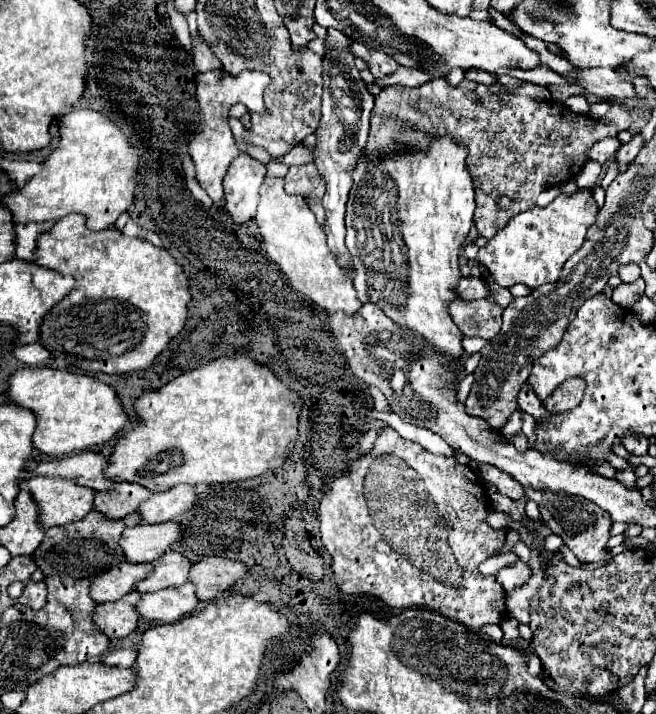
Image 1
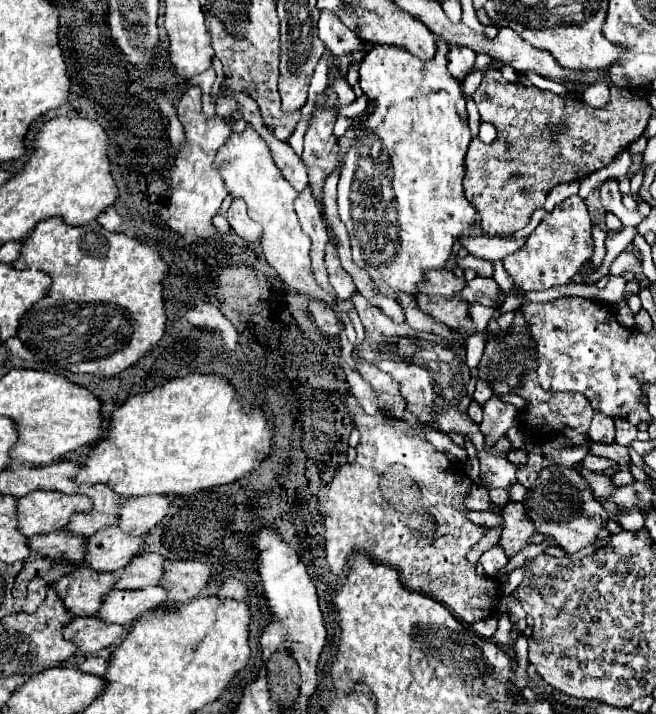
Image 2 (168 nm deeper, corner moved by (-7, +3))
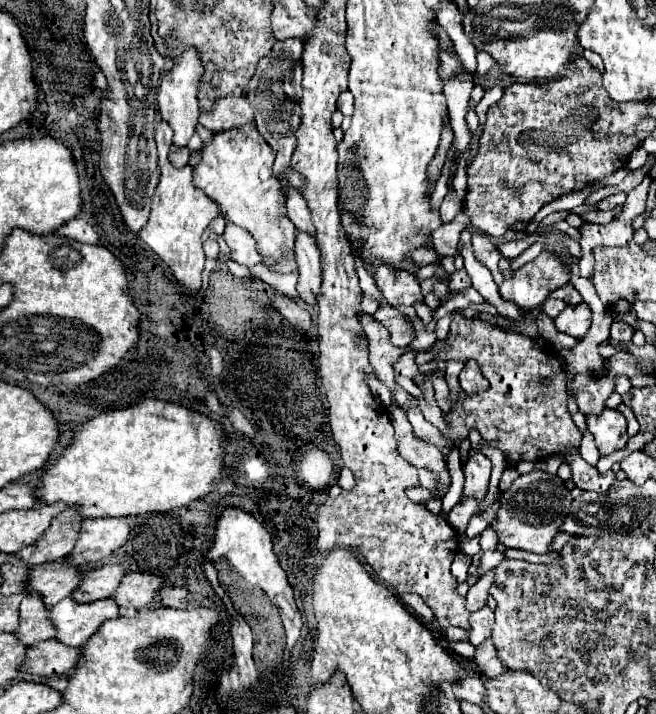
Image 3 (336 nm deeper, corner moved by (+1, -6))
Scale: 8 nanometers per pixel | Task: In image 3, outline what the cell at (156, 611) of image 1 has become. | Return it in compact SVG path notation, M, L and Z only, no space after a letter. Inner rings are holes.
M74 598L60 600L50 610L50 620L58 628L58 640L68 646L82 646L90 640L96 630L106 622L120 616L120 606L116 600L96 600L90 604L80 604Z

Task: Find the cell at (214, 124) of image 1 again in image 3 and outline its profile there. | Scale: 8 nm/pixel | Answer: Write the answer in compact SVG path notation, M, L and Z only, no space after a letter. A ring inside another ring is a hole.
M162 120L156 128L156 144L158 144L158 168L160 182L156 186L152 198L152 210L148 224L138 232L140 238L152 248L172 270L172 274L190 290L198 290L202 286L202 270L204 270L204 250L202 250L202 234L208 228L210 220L220 214L218 204L198 190L192 182L194 166L176 168L168 162L168 148L172 144L172 128L166 120Z

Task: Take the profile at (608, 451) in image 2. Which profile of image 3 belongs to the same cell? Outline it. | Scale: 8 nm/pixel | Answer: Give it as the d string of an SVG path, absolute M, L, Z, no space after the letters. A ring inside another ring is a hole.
M586 431L586 434L582 436L580 454L582 454L582 458L584 458L588 464L592 464L592 466L596 466L598 460L600 460L600 452L598 452L596 442L594 442L594 438L590 436L589 431Z

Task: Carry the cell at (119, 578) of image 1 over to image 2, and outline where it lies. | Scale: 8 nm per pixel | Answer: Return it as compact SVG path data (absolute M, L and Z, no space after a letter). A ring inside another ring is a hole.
M80 567L78 571L72 571L70 575L64 575L52 583L52 587L60 595L66 611L76 617L86 617L98 611L102 597L110 593L116 579L116 573L96 573Z

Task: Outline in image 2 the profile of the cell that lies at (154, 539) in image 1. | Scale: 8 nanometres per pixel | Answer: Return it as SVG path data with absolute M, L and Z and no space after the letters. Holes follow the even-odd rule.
M104 527L86 539L84 565L98 573L118 571L138 555L138 547L144 539L146 537L130 537L118 527Z

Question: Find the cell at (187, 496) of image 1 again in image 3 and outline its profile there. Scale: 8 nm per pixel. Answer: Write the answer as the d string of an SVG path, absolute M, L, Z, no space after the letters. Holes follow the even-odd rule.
M90 518L82 524L78 546L68 558L74 564L98 562L116 552L130 538L130 532L128 518Z

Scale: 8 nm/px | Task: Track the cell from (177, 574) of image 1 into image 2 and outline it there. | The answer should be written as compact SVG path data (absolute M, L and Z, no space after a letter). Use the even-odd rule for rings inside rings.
M142 553L130 559L130 563L120 571L114 589L142 589L156 585L162 577L164 559L156 553Z

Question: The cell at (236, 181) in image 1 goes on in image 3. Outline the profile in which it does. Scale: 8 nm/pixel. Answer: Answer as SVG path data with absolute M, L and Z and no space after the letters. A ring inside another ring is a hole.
M232 222L226 224L224 230L224 240L232 250L232 260L236 260L242 266L252 266L252 264L260 264L262 256L256 250L256 242L250 236L250 232L242 230L242 226L236 226Z

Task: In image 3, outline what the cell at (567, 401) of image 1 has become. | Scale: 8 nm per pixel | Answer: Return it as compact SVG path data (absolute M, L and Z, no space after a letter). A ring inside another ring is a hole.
M456 316L452 320L450 326L450 336L448 336L448 344L450 348L438 354L438 360L476 360L482 368L484 378L490 382L490 390L480 392L480 394L468 394L464 398L456 398L450 394L452 400L452 414L446 416L446 420L450 422L452 430L450 434L446 434L446 438L450 442L454 442L456 438L466 438L470 428L476 428L484 440L498 440L498 448L504 452L506 460L516 466L522 460L540 460L544 456L552 456L558 450L564 448L572 448L578 446L582 440L580 430L576 428L576 424L572 422L572 416L566 408L568 400L566 400L566 373L558 356L552 348L534 348L532 340L524 334L516 334L516 332L500 332L500 328L482 322L482 320L468 320L462 316ZM542 376L550 376L550 380L554 380L554 384L550 384L550 388L546 388L546 392L538 392L538 380L542 380Z

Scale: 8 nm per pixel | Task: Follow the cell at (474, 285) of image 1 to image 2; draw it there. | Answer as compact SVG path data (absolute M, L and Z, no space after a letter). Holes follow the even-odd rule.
M426 271L426 279L422 281L422 287L418 287L420 293L424 295L442 295L442 297L452 297L464 289L466 281L454 277L452 271Z

